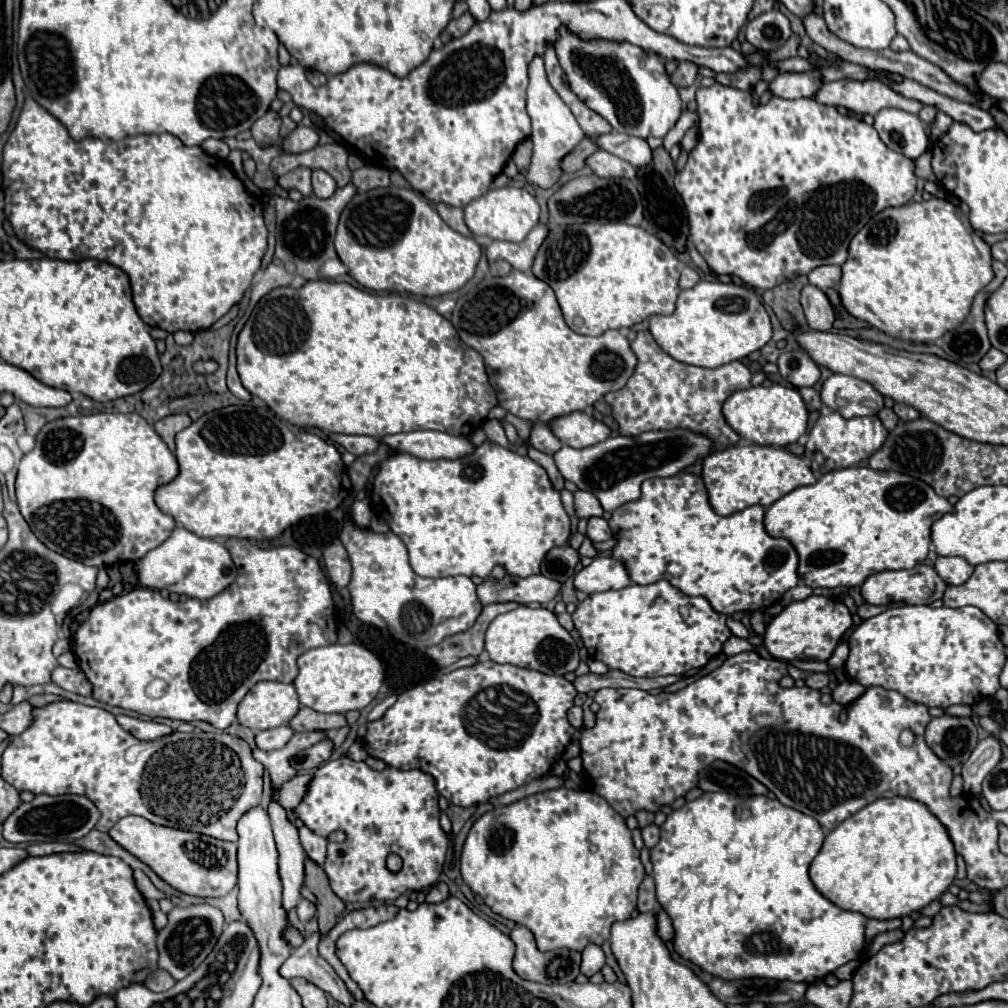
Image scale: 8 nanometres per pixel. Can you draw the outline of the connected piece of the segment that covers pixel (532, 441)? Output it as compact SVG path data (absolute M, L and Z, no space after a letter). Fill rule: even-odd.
M544 422L534 424L526 444L540 450L540 452L544 452L544 454L556 454L562 448L562 442L552 434L552 430Z

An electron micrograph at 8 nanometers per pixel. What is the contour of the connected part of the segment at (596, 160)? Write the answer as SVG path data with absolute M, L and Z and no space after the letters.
M596 150L594 154L590 154L586 158L586 166L600 178L634 178L636 176L636 168L628 162L624 162L622 158L608 154L604 150Z

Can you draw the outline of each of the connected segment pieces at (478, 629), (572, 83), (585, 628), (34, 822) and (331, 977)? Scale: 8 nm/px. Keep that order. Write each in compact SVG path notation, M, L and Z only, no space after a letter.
M492 604L492 606L484 606L472 628L444 638L440 644L430 646L426 650L426 654L434 660L434 664L438 668L448 668L448 666L452 666L454 662L458 662L464 656L480 656L484 652L484 632L486 632L488 624L498 614L504 614L504 612L508 612L508 610L516 608L516 606L518 604Z
M560 26L558 38L554 42L554 50L558 56L558 62L564 70L564 78L568 80L568 88L594 112L598 112L608 124L622 134L638 136L638 138L664 138L666 132L676 124L682 110L682 100L678 94L678 88L672 84L666 68L664 58L656 52L644 50L640 46L634 46L630 42L610 42L610 40L582 40L578 34L568 30L566 26Z
M658 580L648 586L630 584L622 590L590 594L578 604L572 620L592 658L604 662L608 668L622 670L630 676L680 676L684 672L698 670L712 656L720 654L722 644L732 636L726 626L726 616L714 612L706 598L690 598L686 594L680 594L680 590L666 580Z
M38 794L32 802L22 802L4 822L2 836L12 844L34 844L34 842L70 842L86 836L98 822L100 812L92 800L78 794L48 796Z
M318 932L308 936L302 942L302 946L294 948L292 956L280 968L280 974L286 978L296 978L296 976L306 978L308 982L316 984L320 990L328 992L336 1002L344 1006L352 1006L356 1002L354 996L350 994L342 978L334 972L334 968L320 956L318 942L320 942Z

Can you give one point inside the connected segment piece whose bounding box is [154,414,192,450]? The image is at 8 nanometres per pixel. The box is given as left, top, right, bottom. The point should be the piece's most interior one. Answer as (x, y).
(167, 428)

